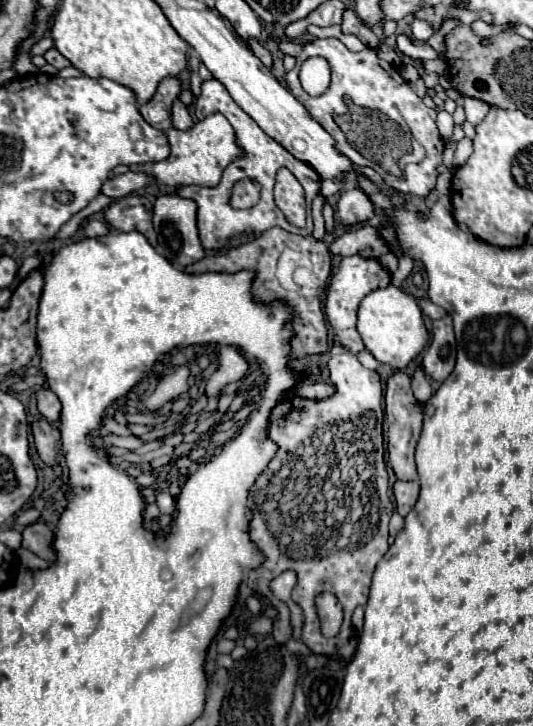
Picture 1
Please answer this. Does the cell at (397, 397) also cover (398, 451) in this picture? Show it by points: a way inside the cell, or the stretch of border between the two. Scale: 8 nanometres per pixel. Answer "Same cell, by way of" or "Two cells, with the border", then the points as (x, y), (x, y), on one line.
Same cell, by way of (402, 413)

